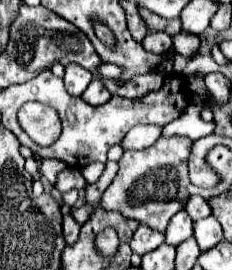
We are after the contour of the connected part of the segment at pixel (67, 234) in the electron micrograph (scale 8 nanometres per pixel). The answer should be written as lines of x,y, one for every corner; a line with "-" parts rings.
69,214
63,216
63,238
65,238
65,244
67,244
67,246
71,246
71,244
77,240
79,228
81,228
81,226
79,226

